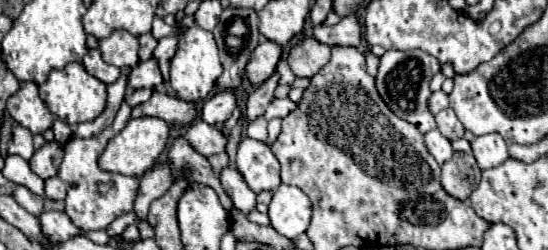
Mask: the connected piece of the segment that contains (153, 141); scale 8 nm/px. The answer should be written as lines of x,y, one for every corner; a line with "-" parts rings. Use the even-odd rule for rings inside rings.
159,118
129,120
127,126
123,128
123,132
119,132
115,138
111,138
111,142
105,146
103,154
99,156
99,166
101,166
101,170
107,170
107,172
119,172
125,176
141,178
145,174
145,170
151,168
155,164
155,160
159,158
159,154
163,152
167,138
169,138
169,124

